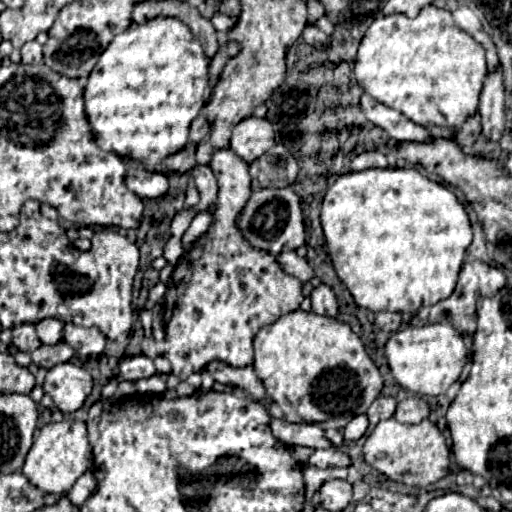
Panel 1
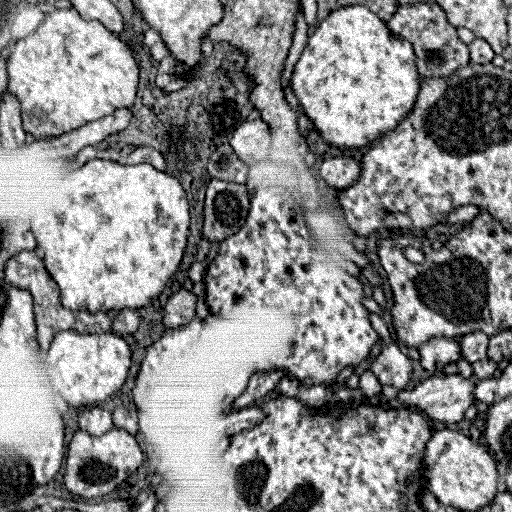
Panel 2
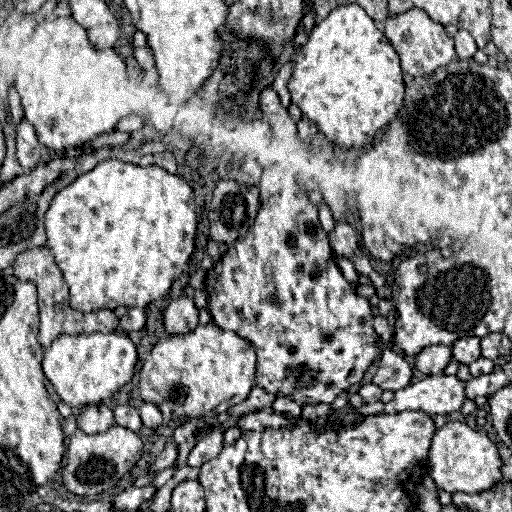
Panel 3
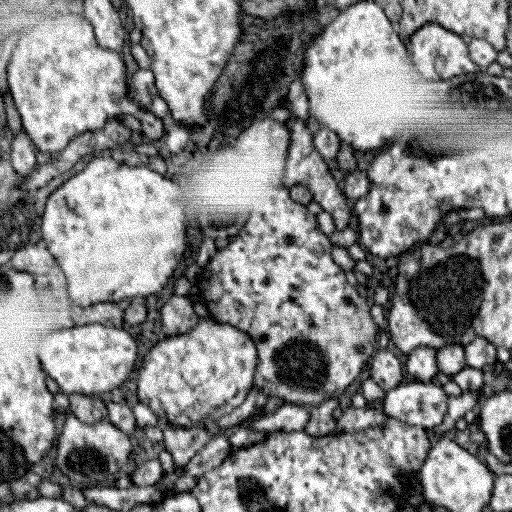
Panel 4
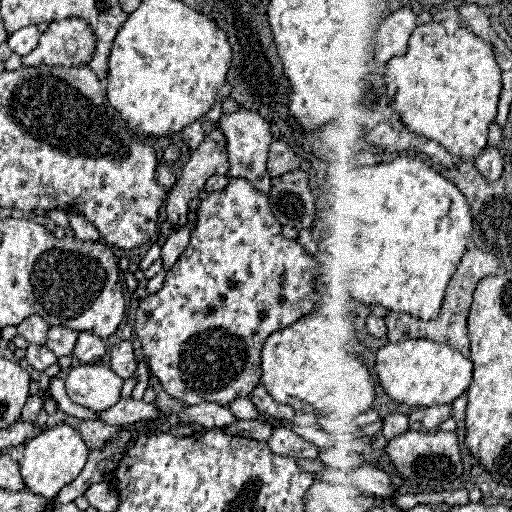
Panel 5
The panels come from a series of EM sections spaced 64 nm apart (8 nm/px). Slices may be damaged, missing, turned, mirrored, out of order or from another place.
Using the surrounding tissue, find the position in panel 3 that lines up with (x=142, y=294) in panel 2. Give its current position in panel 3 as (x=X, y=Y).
(x=147, y=295)

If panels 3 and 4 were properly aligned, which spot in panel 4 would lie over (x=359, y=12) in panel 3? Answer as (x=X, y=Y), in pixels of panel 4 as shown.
(x=376, y=12)

